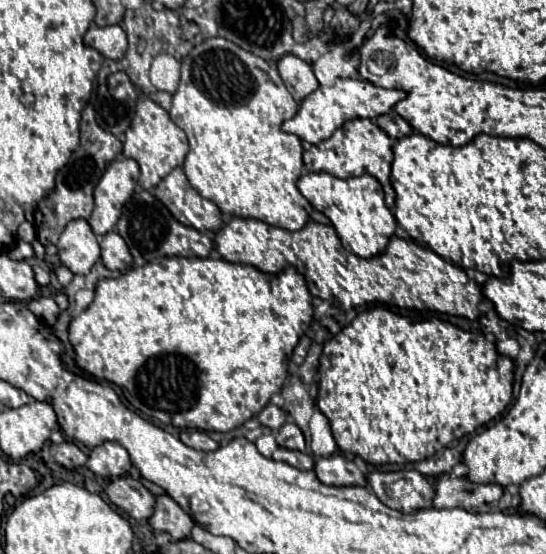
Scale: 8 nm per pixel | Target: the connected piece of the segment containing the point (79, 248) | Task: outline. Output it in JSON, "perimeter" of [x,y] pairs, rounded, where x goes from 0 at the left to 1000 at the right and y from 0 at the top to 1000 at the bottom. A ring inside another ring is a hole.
{"perimeter":[[[158,395],[128,399],[103,446],[114,478],[139,496],[165,493],[168,478],[183,468],[179,428],[168,421],[168,410],[158,403]]]}

